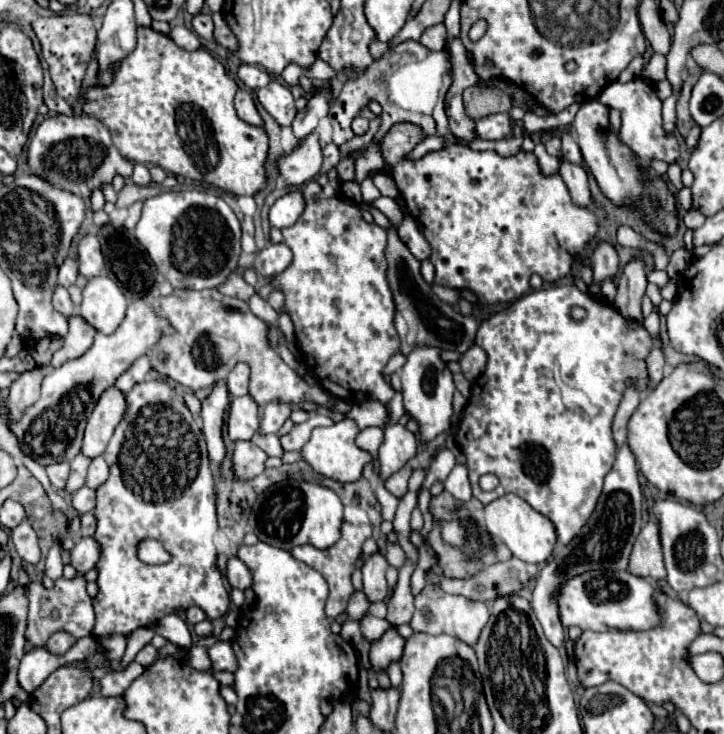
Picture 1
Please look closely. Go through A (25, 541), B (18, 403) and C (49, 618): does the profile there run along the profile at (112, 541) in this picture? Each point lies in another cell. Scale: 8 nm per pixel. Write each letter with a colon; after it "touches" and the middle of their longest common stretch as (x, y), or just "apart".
A: apart
B: apart
C: touches (94, 616)

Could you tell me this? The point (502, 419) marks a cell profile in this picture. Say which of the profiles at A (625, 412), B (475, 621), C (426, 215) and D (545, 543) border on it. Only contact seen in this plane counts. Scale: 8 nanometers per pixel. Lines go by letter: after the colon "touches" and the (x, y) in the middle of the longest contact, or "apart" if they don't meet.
A: touches (616, 410)
B: apart
C: touches (515, 299)
D: touches (531, 508)

